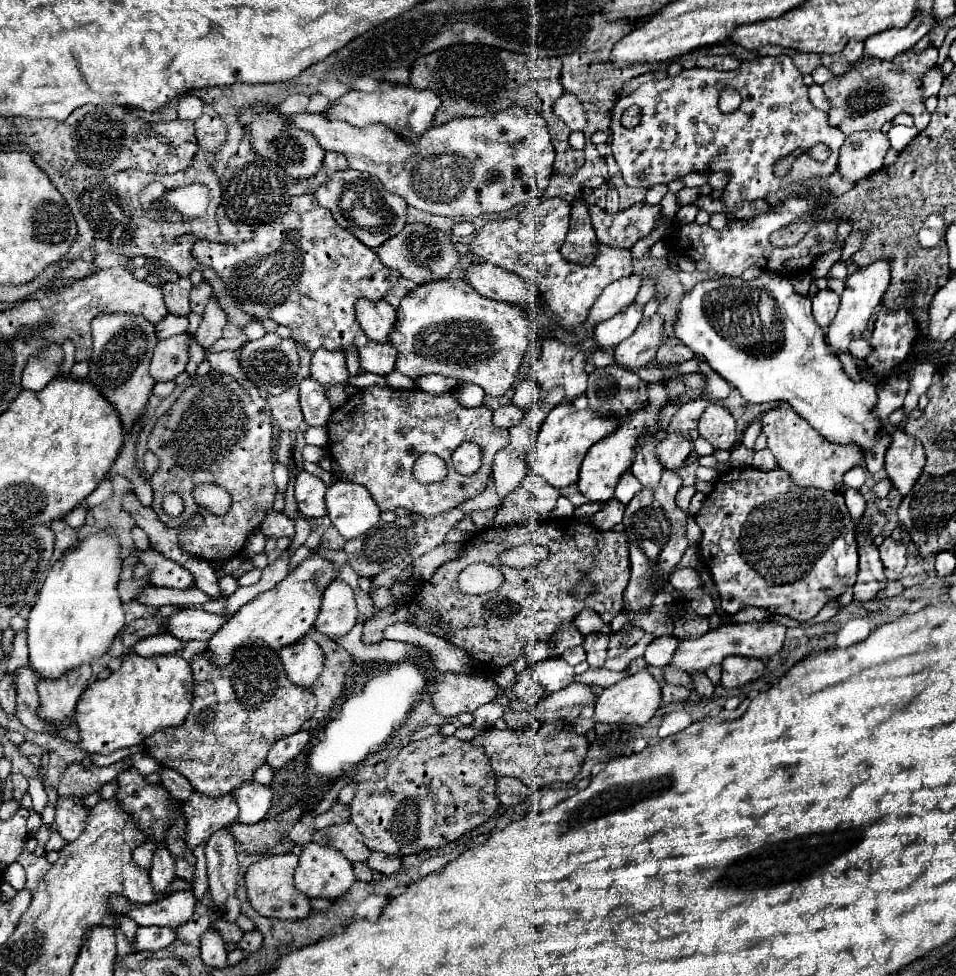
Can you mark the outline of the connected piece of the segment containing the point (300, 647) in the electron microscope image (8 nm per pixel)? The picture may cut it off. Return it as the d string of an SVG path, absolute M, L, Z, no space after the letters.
M311 636L301 638L297 644L279 652L285 676L303 688L311 688L323 668L323 652Z

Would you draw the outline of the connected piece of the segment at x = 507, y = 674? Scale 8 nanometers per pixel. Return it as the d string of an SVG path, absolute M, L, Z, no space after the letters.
M503 666L503 668L497 670L497 674L495 674L495 682L505 690L505 696L511 698L511 700L517 700L515 690L513 690L515 680L517 680L517 674L515 674L515 670L513 670L511 666Z

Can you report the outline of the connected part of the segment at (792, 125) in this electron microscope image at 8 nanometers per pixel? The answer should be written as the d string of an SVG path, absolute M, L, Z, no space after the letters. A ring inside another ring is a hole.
M763 56L751 62L741 62L741 66L731 72L701 70L701 68L681 70L677 76L645 82L631 94L621 96L615 108L611 110L611 114L613 114L611 116L611 150L613 150L617 164L621 166L621 176L627 186L649 188L655 184L669 184L677 176L683 176L689 172L727 172L729 182L721 196L721 202L727 208L723 212L727 216L727 222L735 220L733 212L743 202L765 200L767 196L779 190L785 190L793 182L807 184L819 178L825 180L829 174L837 170L839 150L845 142L845 134L827 122L829 116L813 108L813 104L809 104L809 88L803 84L803 76L793 64L793 60L789 60L789 56ZM725 88L733 88L741 94L741 106L731 114L723 114L717 106L721 90ZM631 104L637 104L641 108L641 122L635 128L625 128L621 124L621 114ZM819 142L825 142L831 148L831 156L825 162L815 162L813 158L807 156L807 150ZM793 150L801 150L801 154L793 162L789 176L775 178L773 164L781 156L791 154Z

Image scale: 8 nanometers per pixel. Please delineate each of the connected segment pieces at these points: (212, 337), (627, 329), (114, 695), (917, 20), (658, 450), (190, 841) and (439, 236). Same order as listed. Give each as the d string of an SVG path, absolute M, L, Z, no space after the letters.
M215 298L209 300L207 308L205 308L205 314L203 314L203 320L201 320L201 326L195 334L195 340L201 348L209 348L215 340L221 338L223 334L223 326L227 324L227 316L223 314L223 310L217 306Z
M631 304L621 314L613 316L597 326L597 330L593 332L595 344L599 348L615 348L621 340L629 338L635 332L639 322L641 322L641 308Z
M135 652L125 654L121 668L105 680L91 682L77 702L79 750L85 754L113 754L121 748L139 746L159 730L181 726L191 708L191 688L191 666L179 654L151 658Z
M917 14L909 26L889 32L879 32L877 36L869 36L865 40L865 56L873 56L877 60L893 60L893 56L913 48L929 30L933 28L933 14Z
M677 434L665 436L655 446L655 454L657 454L657 458L665 470L681 468L685 458L691 454L691 450L693 450L693 444L689 440L685 440L683 436L677 436Z
M193 792L193 796L183 804L183 814L187 822L185 842L189 850L195 850L213 832L231 826L237 820L237 804L233 802L231 794L221 798L207 798Z
M421 222L407 224L397 236L393 236L389 242L381 244L381 248L377 248L377 254L387 268L401 272L401 276L405 276L417 284L445 278L459 260L459 254L455 252L451 238L447 238L445 232L435 232Z

